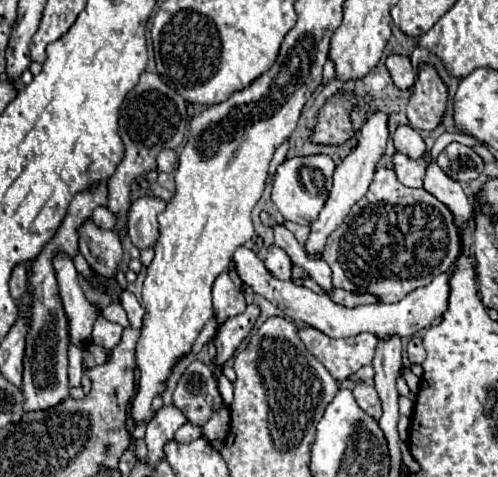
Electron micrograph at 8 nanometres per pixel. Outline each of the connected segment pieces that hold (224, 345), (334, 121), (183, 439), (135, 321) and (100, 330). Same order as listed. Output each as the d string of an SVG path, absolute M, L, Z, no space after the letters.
M250 303L246 307L244 313L236 315L234 319L228 319L216 335L216 357L214 357L214 365L216 367L224 367L224 363L234 357L238 345L242 343L242 339L246 339L256 323L256 319L260 317L260 307L256 303Z
M348 95L332 97L316 117L318 125L314 129L312 141L326 143L326 145L344 143L352 135L350 117L348 117L352 105L354 105L354 99Z
M186 423L186 425L182 425L178 431L176 431L176 435L174 435L174 439L178 441L178 443L190 443L190 441L194 441L194 439L198 439L202 435L202 429L198 427L198 425L192 425L192 423Z
M124 291L122 297L120 297L120 301L122 301L124 311L128 313L130 325L132 325L134 329L140 329L140 327L142 327L142 319L144 319L144 307L136 301L136 297L134 297L130 291Z
M98 317L94 323L94 331L92 331L92 343L102 345L106 349L112 349L120 341L120 335L122 335L120 325L106 321L104 317Z

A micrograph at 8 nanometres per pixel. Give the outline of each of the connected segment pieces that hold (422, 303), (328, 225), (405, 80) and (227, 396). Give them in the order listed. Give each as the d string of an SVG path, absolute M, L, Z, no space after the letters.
M238 247L232 261L236 265L236 273L242 279L242 283L246 283L250 289L254 289L254 293L258 293L264 299L268 299L270 303L274 303L290 319L308 323L310 327L322 331L324 335L328 335L332 339L354 337L362 331L374 333L376 337L388 337L388 335L412 337L420 329L430 327L436 319L440 319L446 313L446 299L450 297L450 273L440 273L430 285L408 293L398 303L392 303L392 305L374 303L374 305L360 305L360 307L348 309L348 307L332 303L332 299L328 295L316 295L316 293L312 293L310 289L306 289L302 285L294 285L292 281L274 279L266 271L264 263L256 257L256 253L246 249L246 247Z
M376 111L362 123L362 127L358 129L358 143L356 143L356 147L350 151L350 155L334 171L334 183L332 183L330 197L328 197L326 205L322 207L318 219L312 223L310 237L308 237L306 245L304 245L304 249L308 253L322 253L326 237L346 219L346 215L350 213L352 205L366 195L368 185L372 183L372 177L374 177L376 163L380 161L380 157L386 151L386 141L388 141L388 113L386 111Z
M392 55L388 57L386 61L386 67L390 69L390 75L392 75L392 81L398 89L406 91L414 85L414 69L412 69L412 63L408 57L402 57L402 55Z
M212 365L212 369L218 373L218 377L220 377L220 385L218 385L218 389L220 389L220 395L222 395L222 401L226 403L226 407L230 407L230 403L234 401L234 387L232 387L232 383L224 377L224 373L220 371L220 369L216 369L214 365Z

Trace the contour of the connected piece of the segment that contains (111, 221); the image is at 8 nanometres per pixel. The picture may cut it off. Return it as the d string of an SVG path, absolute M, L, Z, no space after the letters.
M106 207L94 209L92 221L94 221L96 227L102 227L102 229L114 229L114 225L116 225L116 217Z

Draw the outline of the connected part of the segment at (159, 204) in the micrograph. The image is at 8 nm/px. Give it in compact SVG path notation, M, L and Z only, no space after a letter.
M138 197L128 215L128 237L138 249L152 247L158 237L158 213L166 207L166 201L160 197Z

